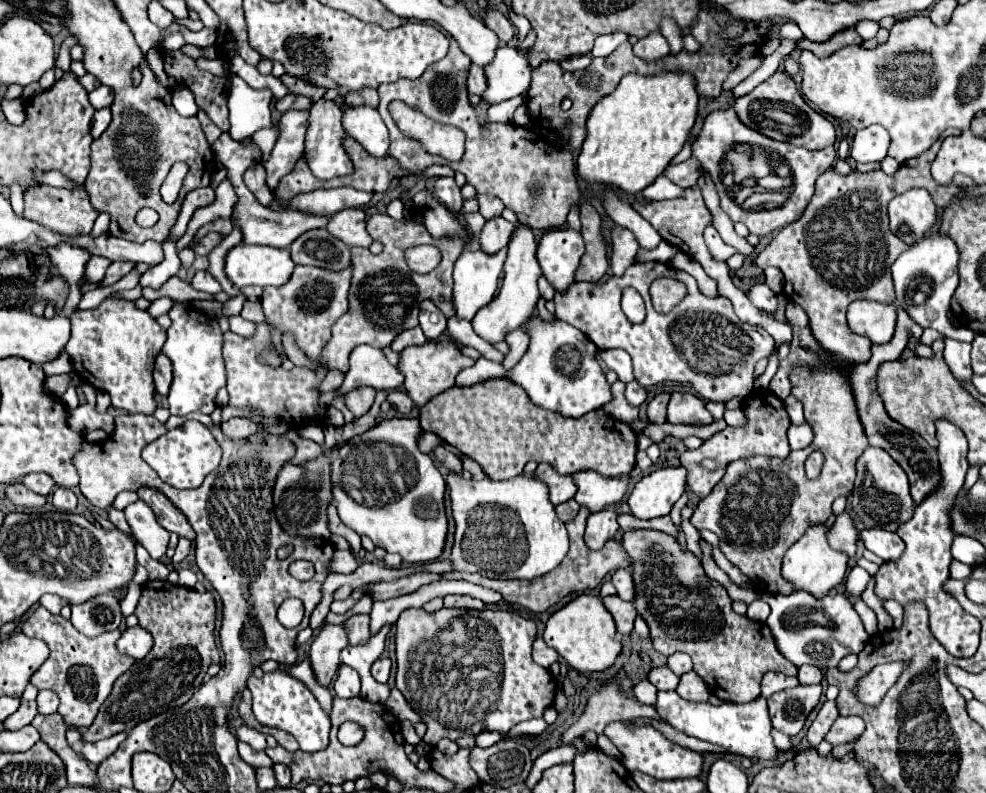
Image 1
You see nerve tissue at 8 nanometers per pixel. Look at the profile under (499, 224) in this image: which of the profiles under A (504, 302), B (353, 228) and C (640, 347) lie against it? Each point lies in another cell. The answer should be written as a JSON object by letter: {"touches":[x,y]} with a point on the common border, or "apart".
{"A":{"touches":[511,235]},"B":"apart","C":"apart"}

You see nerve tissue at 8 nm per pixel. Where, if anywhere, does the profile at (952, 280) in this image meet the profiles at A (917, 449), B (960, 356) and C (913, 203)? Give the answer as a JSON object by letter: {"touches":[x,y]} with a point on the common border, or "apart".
{"A":{"touches":[914,321]},"B":{"touches":[959,340]},"C":{"touches":[921,237]}}

